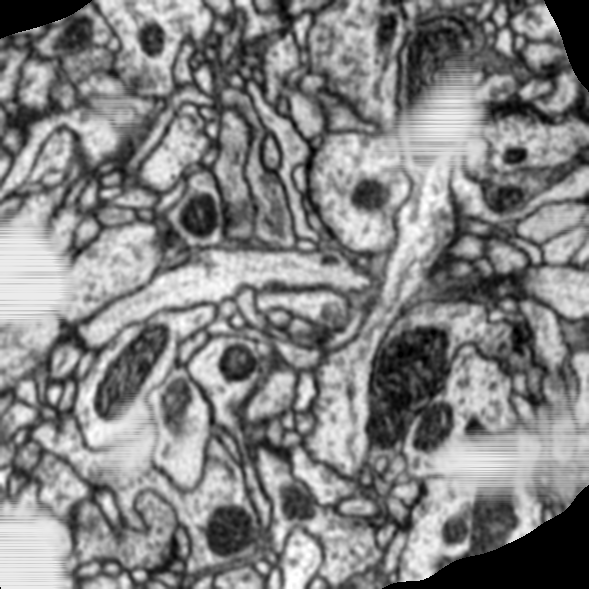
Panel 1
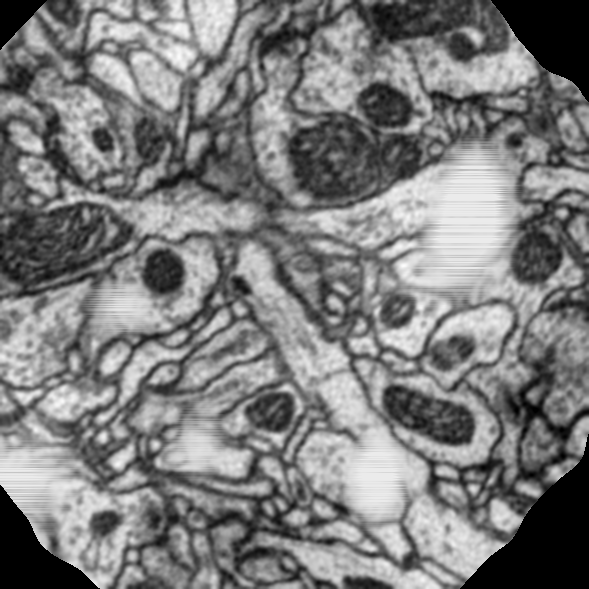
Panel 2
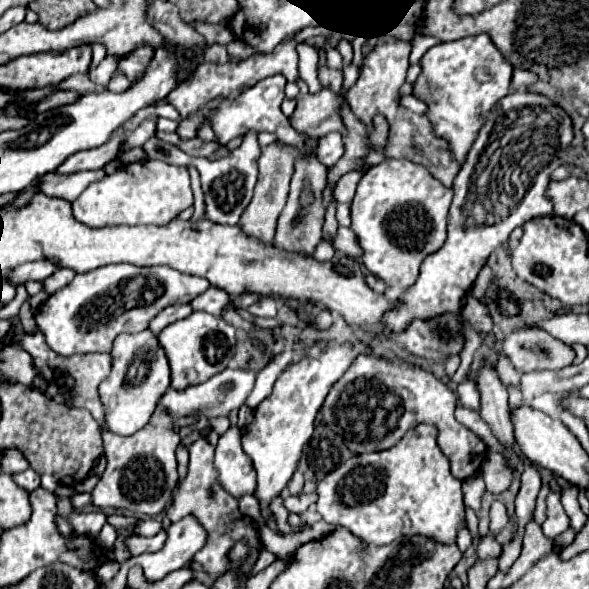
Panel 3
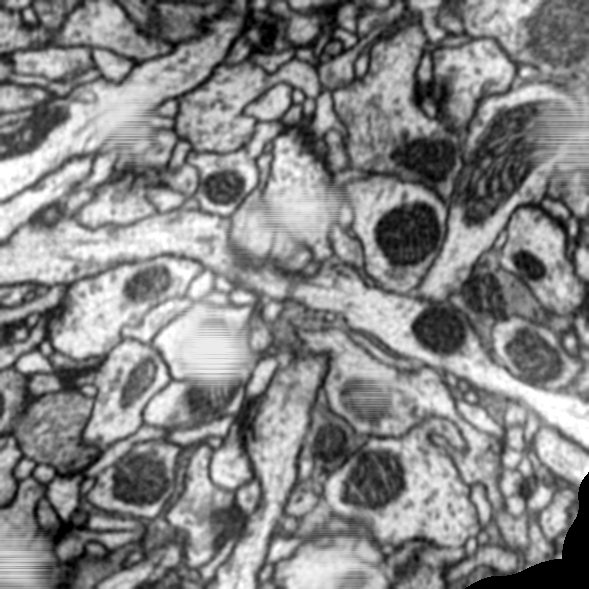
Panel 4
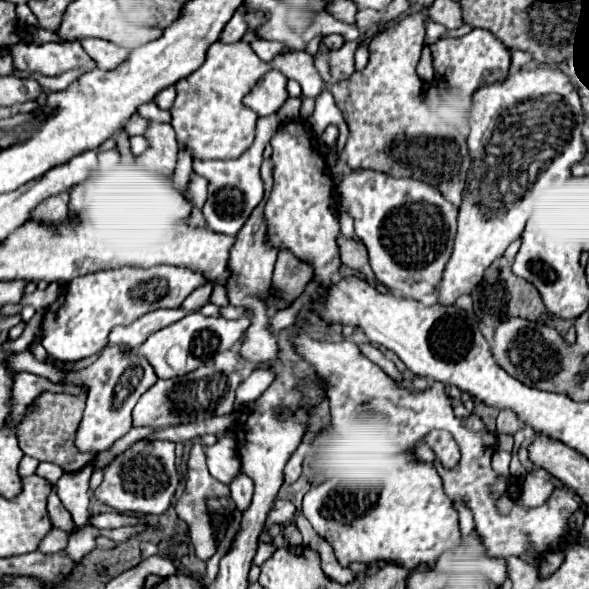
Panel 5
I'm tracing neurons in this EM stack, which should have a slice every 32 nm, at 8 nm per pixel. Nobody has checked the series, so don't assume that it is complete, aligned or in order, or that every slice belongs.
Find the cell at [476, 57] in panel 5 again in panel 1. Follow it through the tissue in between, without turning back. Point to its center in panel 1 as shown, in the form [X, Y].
[357, 38]

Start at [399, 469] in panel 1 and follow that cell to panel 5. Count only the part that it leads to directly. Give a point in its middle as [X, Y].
[281, 511]

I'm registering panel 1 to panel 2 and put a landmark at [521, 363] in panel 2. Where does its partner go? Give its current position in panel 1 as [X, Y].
[140, 490]

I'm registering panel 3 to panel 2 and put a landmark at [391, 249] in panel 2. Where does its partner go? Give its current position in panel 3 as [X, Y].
[267, 381]

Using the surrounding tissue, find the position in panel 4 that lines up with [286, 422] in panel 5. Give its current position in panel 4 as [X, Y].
[290, 412]

